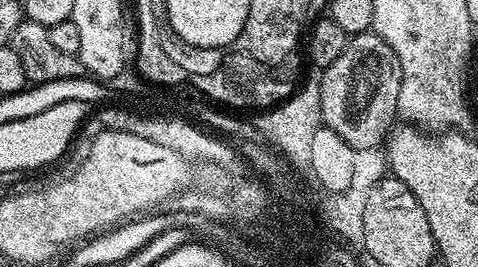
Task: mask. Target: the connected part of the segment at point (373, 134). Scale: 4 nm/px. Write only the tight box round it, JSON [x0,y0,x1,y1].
[319,33,401,153]

